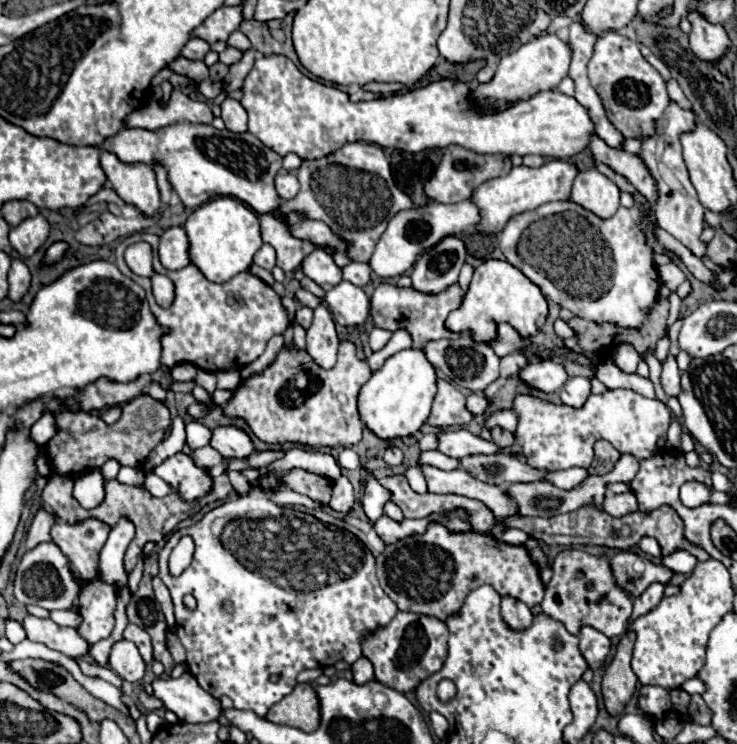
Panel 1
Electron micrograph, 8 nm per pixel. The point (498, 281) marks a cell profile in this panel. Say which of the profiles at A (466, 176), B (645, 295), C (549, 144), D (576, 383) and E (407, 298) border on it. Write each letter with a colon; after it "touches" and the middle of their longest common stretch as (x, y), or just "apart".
A: apart
B: touches (528, 278)
C: apart
D: apart
E: touches (452, 311)

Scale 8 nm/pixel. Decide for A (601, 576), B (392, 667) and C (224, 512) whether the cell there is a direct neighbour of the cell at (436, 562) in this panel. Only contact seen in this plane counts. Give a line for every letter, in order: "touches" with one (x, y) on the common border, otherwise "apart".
A: touches (543, 596)
B: touches (422, 614)
C: touches (381, 587)

